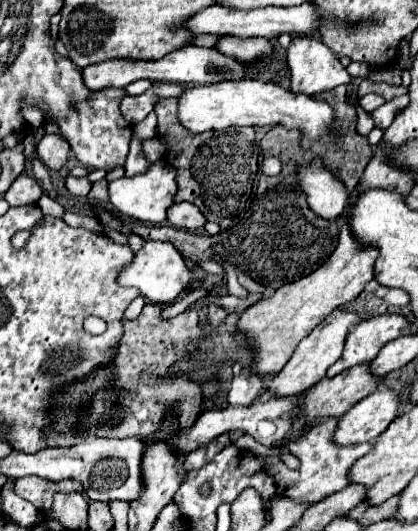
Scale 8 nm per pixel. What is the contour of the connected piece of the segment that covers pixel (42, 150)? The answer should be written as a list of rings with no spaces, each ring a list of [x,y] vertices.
[[[45,134],[37,144],[37,156],[47,168],[61,168],[69,156],[69,142],[61,134]]]

